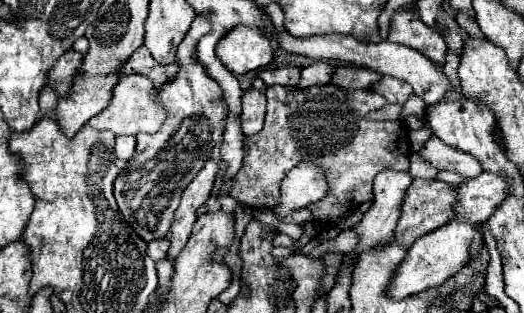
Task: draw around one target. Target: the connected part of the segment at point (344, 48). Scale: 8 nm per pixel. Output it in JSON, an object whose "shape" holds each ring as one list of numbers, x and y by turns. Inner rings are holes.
{"shape":[[276,32,276,40,280,44,282,50,286,50,288,54,298,54,298,56,308,56,312,60,340,60,340,62,348,62,360,68,370,68,378,74,384,76,394,76,400,78,404,82,408,82,414,88,414,94,420,96,424,100,424,110,436,102,442,100,442,96,452,90,446,74,442,72,440,66,434,66,434,62,430,62,424,54,420,54,414,48,402,46,402,44,394,44,390,40,382,40,378,44,366,44,356,40,354,36,346,36,346,34,326,34,326,36,308,36,308,38,296,38,290,32]]}

